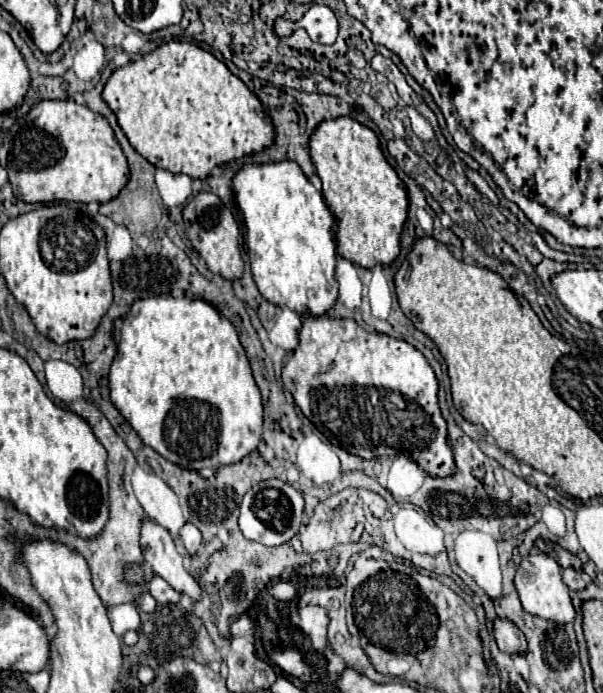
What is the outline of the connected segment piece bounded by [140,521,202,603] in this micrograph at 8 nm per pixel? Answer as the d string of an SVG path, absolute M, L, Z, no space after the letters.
M146 521L142 525L140 547L146 565L168 585L172 585L174 591L188 597L192 603L202 599L202 589L198 581L186 571L184 557L176 551L172 537L166 529L152 521Z

